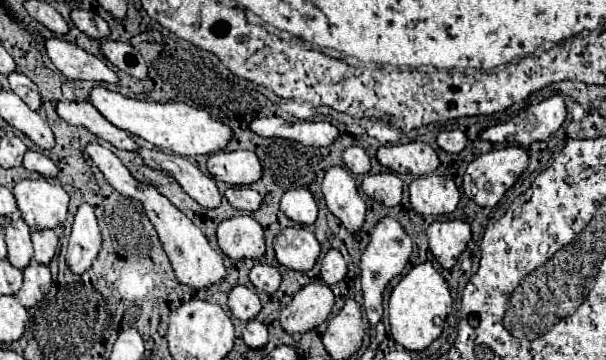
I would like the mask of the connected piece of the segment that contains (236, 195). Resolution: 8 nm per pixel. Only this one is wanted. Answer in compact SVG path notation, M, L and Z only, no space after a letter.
M228 187L224 191L224 197L230 201L232 207L236 207L240 211L248 211L248 213L258 211L258 207L262 203L260 193L250 187Z

